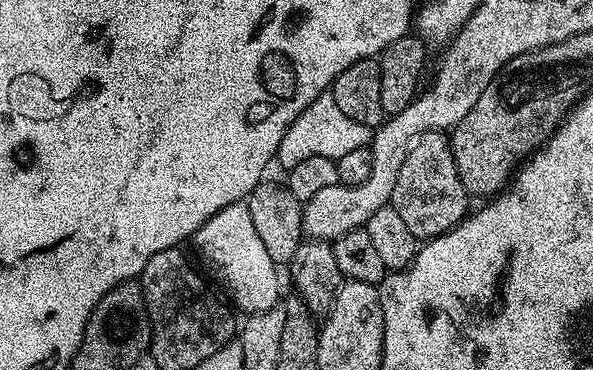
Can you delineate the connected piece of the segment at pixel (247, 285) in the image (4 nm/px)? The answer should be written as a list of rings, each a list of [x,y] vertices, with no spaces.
[[[245,201],[233,202],[228,204],[228,208],[220,208],[220,212],[216,212],[216,216],[212,216],[195,232],[192,245],[198,249],[203,264],[218,277],[219,284],[224,289],[230,290],[235,304],[243,310],[243,315],[259,314],[279,303],[278,272],[280,270],[272,258],[268,256],[268,249],[264,248],[264,243],[260,240],[259,233],[256,232],[252,215]]]

